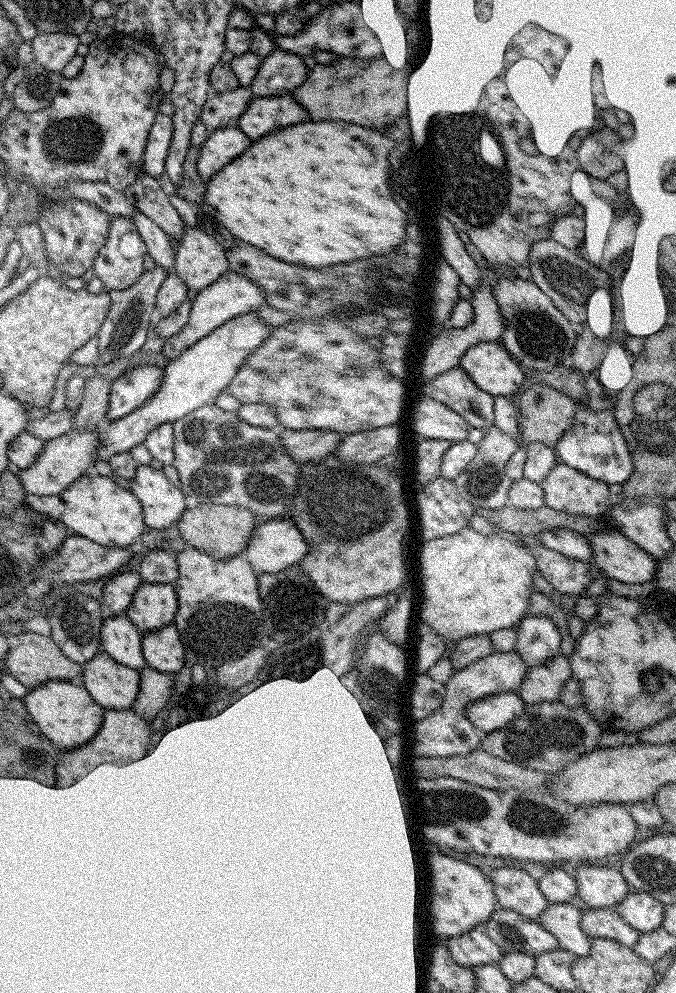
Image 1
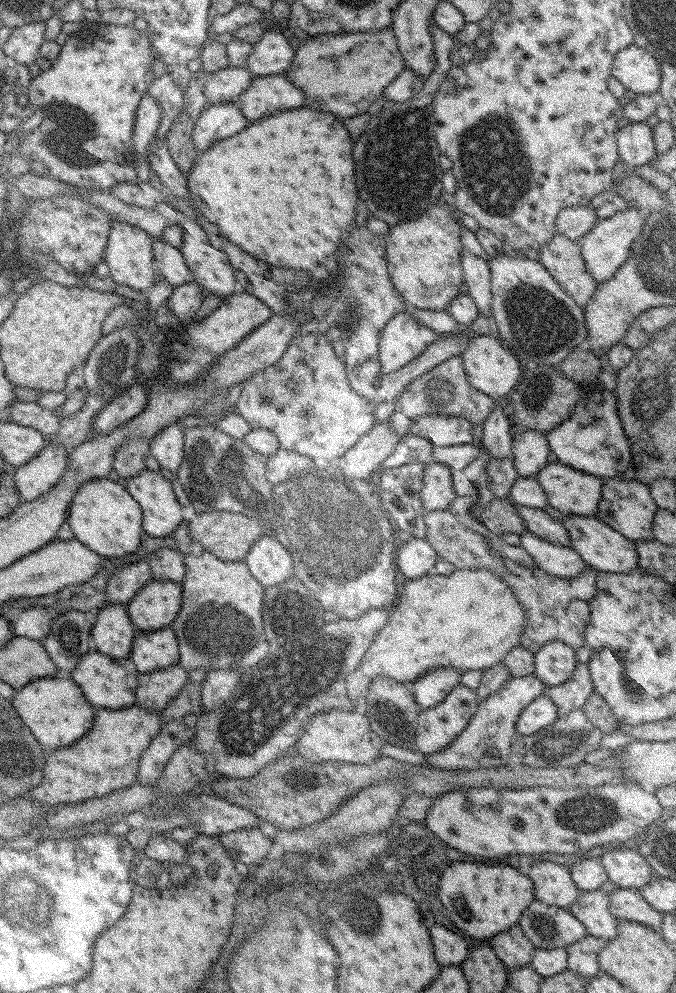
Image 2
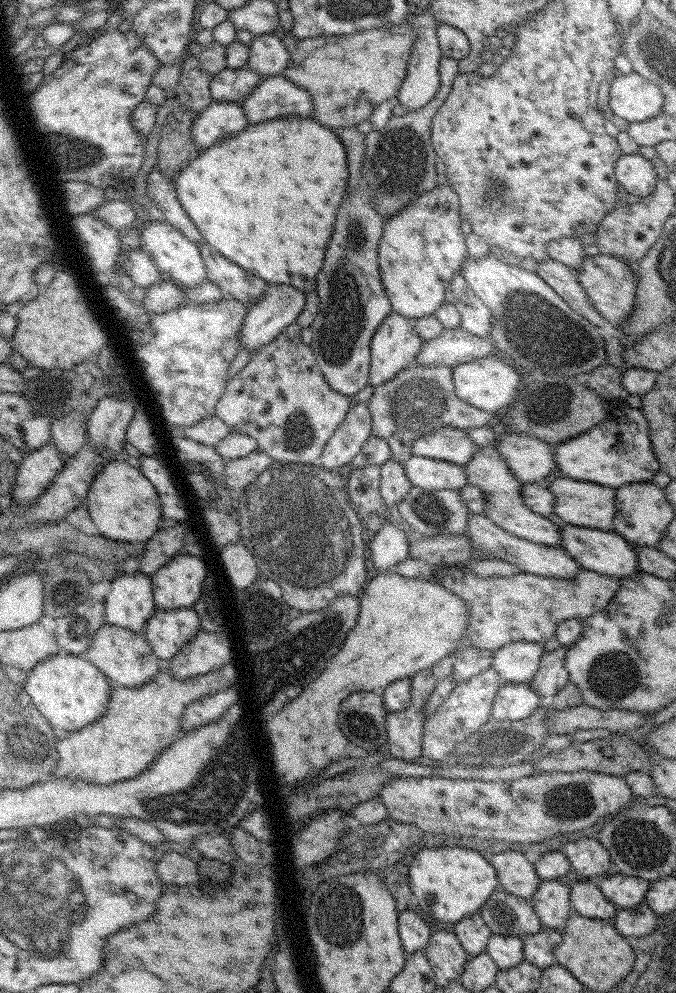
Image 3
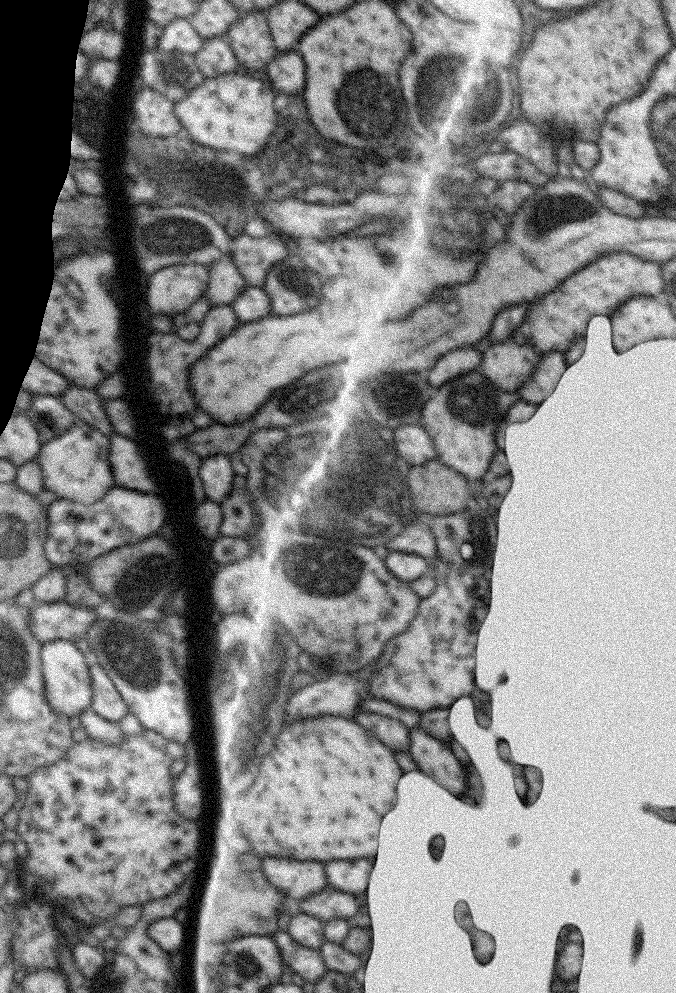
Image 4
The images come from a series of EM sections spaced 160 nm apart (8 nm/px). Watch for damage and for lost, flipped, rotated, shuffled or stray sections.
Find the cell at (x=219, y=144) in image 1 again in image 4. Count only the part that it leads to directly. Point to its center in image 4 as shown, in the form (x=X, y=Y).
(x=359, y=875)

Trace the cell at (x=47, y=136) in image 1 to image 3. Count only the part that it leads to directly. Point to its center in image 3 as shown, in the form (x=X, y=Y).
(x=72, y=129)

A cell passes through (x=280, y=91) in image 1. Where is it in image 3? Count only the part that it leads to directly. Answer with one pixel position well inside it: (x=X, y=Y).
(x=268, y=56)

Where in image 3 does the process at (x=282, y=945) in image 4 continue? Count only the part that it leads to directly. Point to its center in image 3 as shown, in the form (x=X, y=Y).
(x=259, y=16)

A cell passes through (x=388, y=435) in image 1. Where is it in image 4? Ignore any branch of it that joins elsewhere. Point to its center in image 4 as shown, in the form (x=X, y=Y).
(x=234, y=584)

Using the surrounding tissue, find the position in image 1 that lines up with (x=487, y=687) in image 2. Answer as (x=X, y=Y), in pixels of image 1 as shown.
(x=447, y=666)

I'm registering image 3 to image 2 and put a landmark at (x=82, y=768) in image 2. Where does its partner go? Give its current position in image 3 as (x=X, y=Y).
(x=94, y=757)

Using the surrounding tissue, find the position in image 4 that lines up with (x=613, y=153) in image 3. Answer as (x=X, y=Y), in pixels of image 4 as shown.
(x=14, y=823)

